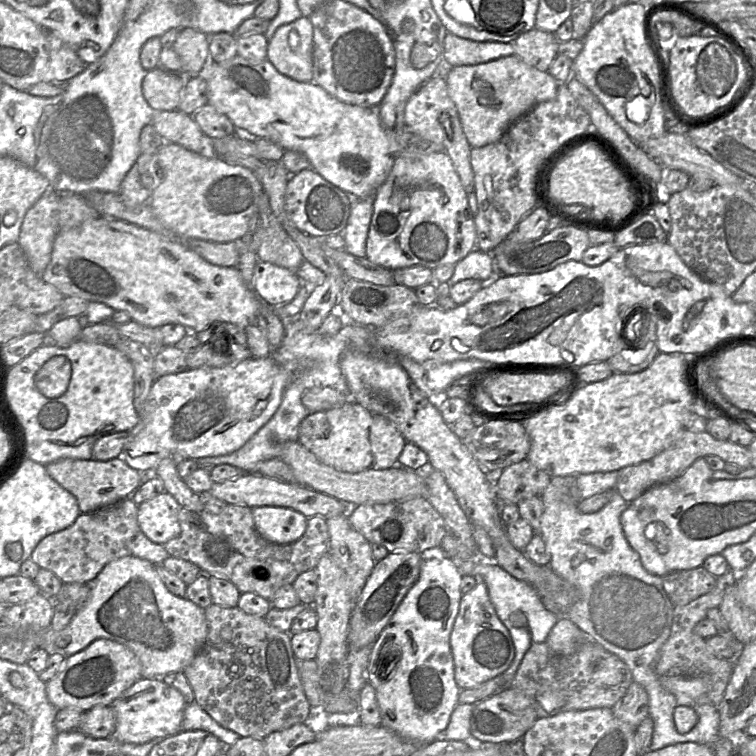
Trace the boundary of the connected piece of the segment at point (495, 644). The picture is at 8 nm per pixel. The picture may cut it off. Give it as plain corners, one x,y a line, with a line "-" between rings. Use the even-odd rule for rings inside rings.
478,580
475,587
461,597
459,611
450,634
450,648
454,679
461,690
477,687
503,674
513,661
515,648
512,638
498,618
483,581

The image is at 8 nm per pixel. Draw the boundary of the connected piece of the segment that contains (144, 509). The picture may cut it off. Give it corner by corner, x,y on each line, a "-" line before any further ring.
168,492
138,505
137,521
141,532
152,542
165,544
181,532
179,511
182,506

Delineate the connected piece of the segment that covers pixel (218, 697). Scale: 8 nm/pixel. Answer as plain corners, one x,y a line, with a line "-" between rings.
212,603
204,611
208,625
206,641
193,661
183,670
197,704
218,724
240,737
262,740
272,732
304,723
311,713
311,705
299,676
290,633
270,625
264,617
245,613
238,606
223,607

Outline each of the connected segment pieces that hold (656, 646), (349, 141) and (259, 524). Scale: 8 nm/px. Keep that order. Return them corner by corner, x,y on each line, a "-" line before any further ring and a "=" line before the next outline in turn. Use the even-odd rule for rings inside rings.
554,476
541,494
544,512
538,533
543,538
550,553
549,566
561,577
575,585
580,591
580,598
568,610
566,617
581,630
588,633
607,651
617,655
627,664
632,672
633,681
641,684
649,696
649,716
654,723
650,745
651,751
668,745
683,742
714,745
719,737
720,713
718,707
710,703
696,703
686,699
679,705
689,705
698,714
695,727
686,734
680,734
674,724
674,709
677,698
667,691
660,682
660,676
654,671
654,662
662,645
668,639
673,621
675,606
663,588
662,577
649,573
642,565
639,554
629,545
621,525
621,515
629,503
616,490
610,502
594,513
582,513
578,508
581,501
576,484
577,476
=
237,54
233,58
221,63
210,62
208,67
203,68
203,72
205,73
205,79
208,86
207,105
211,105
216,108
217,111
225,114
231,120
237,130
245,130
246,133
251,134
251,137
266,138
268,140
271,140
272,142
282,147
285,151
293,150
303,153
308,158
311,168
318,172
327,181
331,182
335,186
342,189
344,192
351,195
354,199
360,199
368,195
375,194
376,190
387,178
396,157
401,154
406,148
422,147
422,150
424,152
434,151
434,146
423,141
418,135
413,133
406,126
399,129
390,129
383,126
378,112
378,106
363,107
342,102
334,96
330,95
326,90
324,90
321,86
317,85
313,81
298,82
289,77
286,77
285,75
281,74
268,59
265,59
261,63
252,63
251,61
=
258,506
251,509
257,532
269,542
290,544
306,531
308,518
291,508

